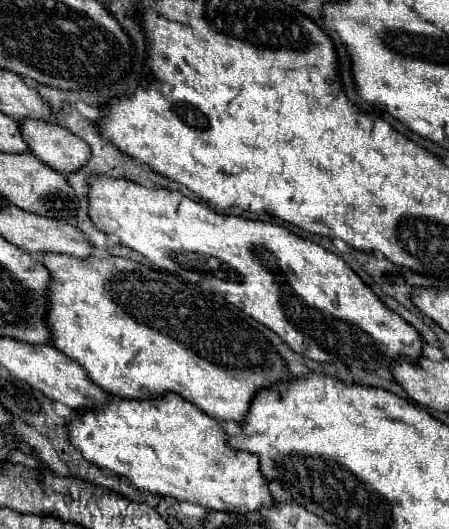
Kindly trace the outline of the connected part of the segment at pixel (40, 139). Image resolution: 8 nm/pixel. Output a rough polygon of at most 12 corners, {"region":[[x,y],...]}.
{"region":[[21,121],[29,153],[61,173],[81,169],[89,145],[65,127]]}

